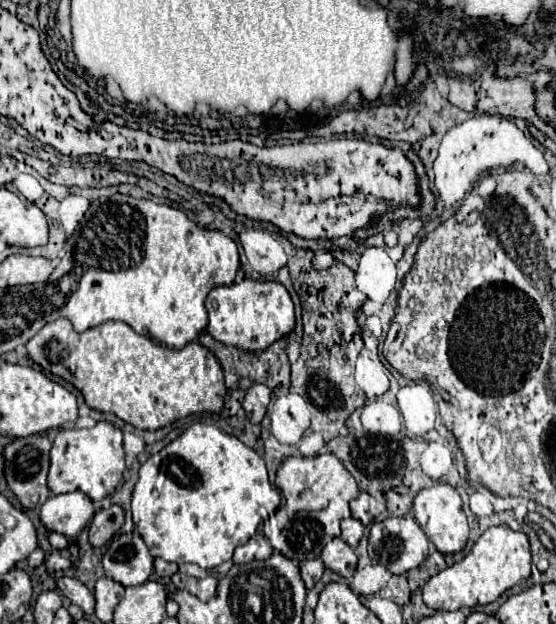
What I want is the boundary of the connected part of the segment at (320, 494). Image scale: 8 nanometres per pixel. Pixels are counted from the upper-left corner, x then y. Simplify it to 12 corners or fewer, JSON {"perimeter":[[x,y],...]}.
{"perimeter":[[334,454],[276,472],[288,524],[268,538],[294,562],[318,558],[356,480]]}

